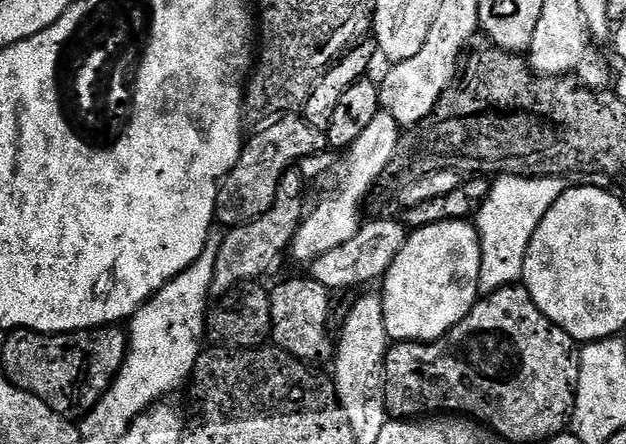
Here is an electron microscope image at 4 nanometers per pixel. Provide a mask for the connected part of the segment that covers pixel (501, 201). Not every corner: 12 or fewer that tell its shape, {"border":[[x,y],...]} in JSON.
{"border":[[506,173],[476,210],[485,291],[521,280],[560,177]]}

